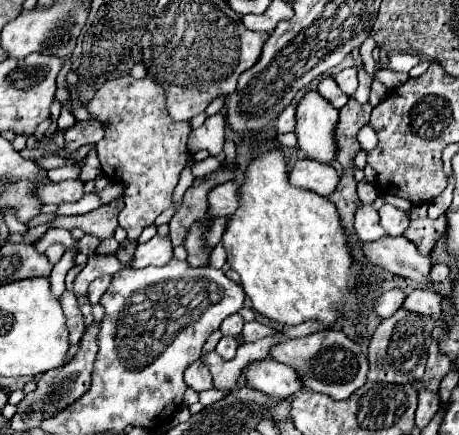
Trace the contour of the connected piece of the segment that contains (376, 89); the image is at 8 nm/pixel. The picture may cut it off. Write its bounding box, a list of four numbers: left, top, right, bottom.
[369,80,389,107]

